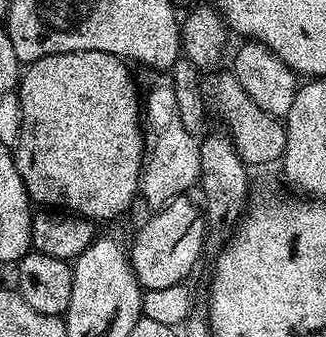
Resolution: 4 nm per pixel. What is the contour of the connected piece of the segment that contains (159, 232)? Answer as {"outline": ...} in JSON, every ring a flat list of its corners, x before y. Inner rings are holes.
{"outline":[[172,199,165,207,156,210,152,219,144,221,131,247,129,243,129,262,144,292,182,284,204,254,205,227,202,222,195,223,195,207,187,199]]}

